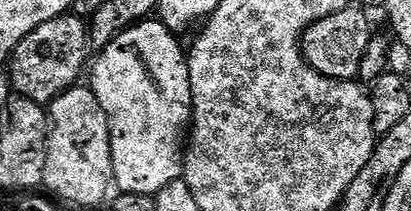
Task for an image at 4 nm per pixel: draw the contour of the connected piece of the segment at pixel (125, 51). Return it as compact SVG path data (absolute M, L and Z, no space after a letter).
M146 19L124 29L116 39L96 54L91 65L91 88L99 107L107 115L111 131L111 159L113 179L122 193L156 195L167 183L182 180L183 142L193 120L189 59L181 50L178 34L172 33L160 19Z

